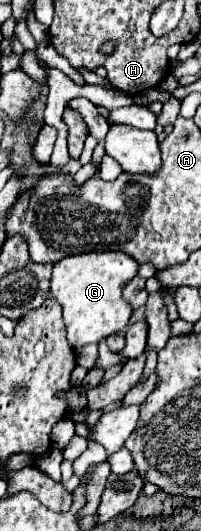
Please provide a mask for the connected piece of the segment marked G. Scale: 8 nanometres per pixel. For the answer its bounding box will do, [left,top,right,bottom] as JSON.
[51,251,137,351]

